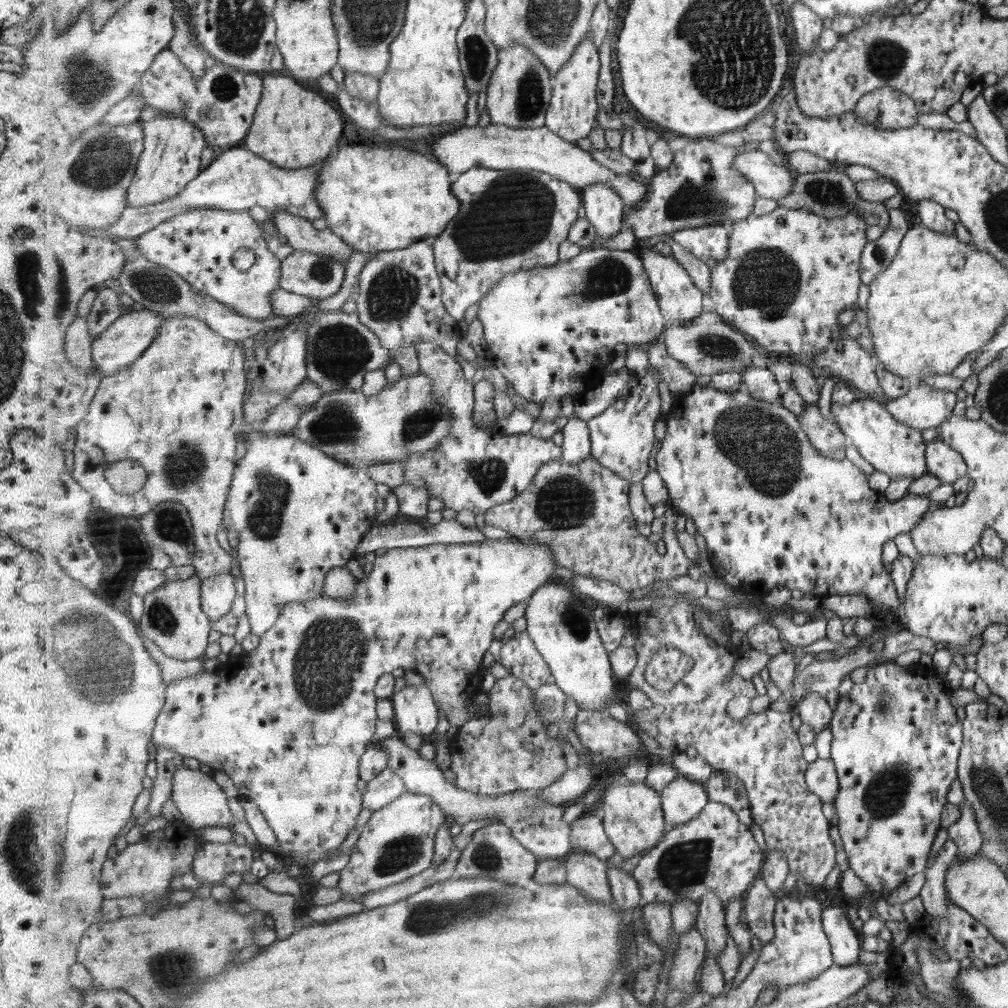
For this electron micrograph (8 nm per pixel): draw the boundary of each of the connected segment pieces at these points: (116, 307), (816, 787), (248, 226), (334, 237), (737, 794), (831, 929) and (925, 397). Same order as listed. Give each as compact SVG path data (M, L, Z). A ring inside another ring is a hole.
M111 288L98 292L90 313L86 317L93 338L100 338L109 329L109 326L112 326L122 316L122 311L119 292Z
M817 758L811 762L806 773L806 784L816 796L822 798L822 803L835 803L840 791L838 770L834 760Z
M189 209L189 211L179 213L153 230L142 234L135 242L137 243L138 255L145 255L151 262L181 274L187 282L192 284L195 290L205 292L214 300L233 308L238 314L256 320L266 320L275 316L271 305L271 296L273 290L278 290L281 286L282 261L269 248L259 221L251 216L247 210ZM243 247L250 248L255 254L255 262L246 271L233 266L233 254Z
M275 212L272 218L278 232L294 249L329 256L345 265L351 260L354 248L329 227L316 230L311 221L291 212Z
M714 770L705 786L710 802L730 805L743 824L753 824L748 791L737 776L726 771Z
M834 905L829 906L829 908L825 908L822 920L827 936L830 937L831 946L833 946L834 964L851 966L858 962L862 951L862 935L853 928L845 910Z
M915 384L899 398L884 400L887 412L901 424L919 432L943 425L955 406L955 394Z

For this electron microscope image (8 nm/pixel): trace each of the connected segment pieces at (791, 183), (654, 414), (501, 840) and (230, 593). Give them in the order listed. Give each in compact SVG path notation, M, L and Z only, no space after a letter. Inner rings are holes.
M743 152L732 162L734 168L754 184L757 195L763 198L781 200L795 187L796 173L790 168L777 166L765 152Z
M650 366L644 376L635 376L636 382L629 384L613 405L599 416L588 420L591 434L592 456L599 464L618 473L632 484L644 482L653 468L656 425L663 416L663 402L659 384L663 382L661 372Z
M496 822L491 826L479 828L461 853L457 869L455 869L453 876L449 878L450 880L481 877L494 878L509 884L509 886L513 886L513 884L522 885L523 881L534 878L539 860L525 845L519 843L512 830L503 822Z
M237 569L231 570L228 574L202 580L202 608L213 622L230 615L233 600L237 596L235 577Z

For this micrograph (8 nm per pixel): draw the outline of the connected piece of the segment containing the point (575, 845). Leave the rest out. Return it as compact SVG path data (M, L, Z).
M586 814L571 822L571 847L575 853L595 854L603 861L618 852L606 834L603 818L597 814Z

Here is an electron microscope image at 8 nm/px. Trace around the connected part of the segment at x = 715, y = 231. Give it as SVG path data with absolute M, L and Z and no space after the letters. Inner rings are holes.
M715 224L701 228L683 229L671 235L677 243L699 259L707 262L709 258L712 258L719 262L727 259L727 255L729 255L730 232L729 226Z

